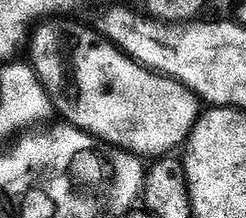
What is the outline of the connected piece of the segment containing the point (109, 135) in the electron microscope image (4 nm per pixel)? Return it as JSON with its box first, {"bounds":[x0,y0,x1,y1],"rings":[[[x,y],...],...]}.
{"bounds":[36,43,202,158],"rings":[[[115,43],[107,47],[84,48],[79,52],[77,63],[74,63],[69,73],[64,74],[61,64],[56,64],[52,56],[44,60],[40,56],[40,68],[36,71],[40,81],[44,83],[44,89],[52,100],[52,107],[60,112],[65,121],[73,128],[80,128],[96,137],[97,141],[105,145],[118,148],[126,152],[134,152],[141,158],[164,158],[176,147],[187,145],[188,136],[194,130],[194,126],[200,121],[202,101],[179,80],[173,80],[143,64],[139,60],[133,60],[127,52],[121,50]]]}

